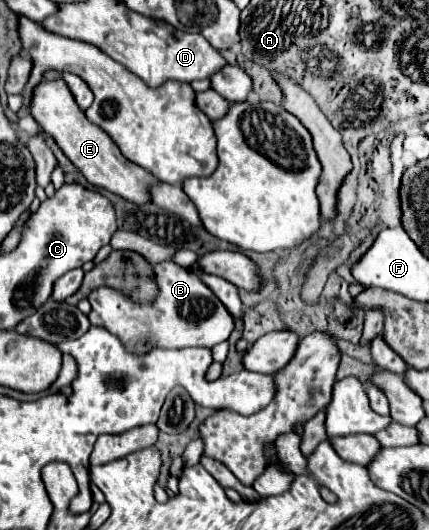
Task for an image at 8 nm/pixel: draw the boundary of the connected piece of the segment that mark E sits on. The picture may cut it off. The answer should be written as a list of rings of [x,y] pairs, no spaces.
[[[63,79],[41,81],[33,89],[29,109],[31,109],[33,119],[39,123],[39,127],[43,127],[43,131],[55,139],[59,149],[85,175],[85,179],[91,185],[103,187],[111,193],[117,193],[123,199],[131,199],[133,203],[151,201],[149,199],[149,189],[151,189],[153,183],[157,183],[157,179],[151,173],[147,173],[145,169],[141,169],[139,165],[127,161],[121,155],[119,147],[111,141],[111,137],[103,129],[95,127],[85,117],[85,113],[75,103],[75,97],[71,95],[71,91],[69,91],[69,87]]]

